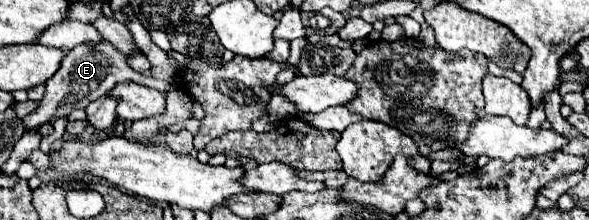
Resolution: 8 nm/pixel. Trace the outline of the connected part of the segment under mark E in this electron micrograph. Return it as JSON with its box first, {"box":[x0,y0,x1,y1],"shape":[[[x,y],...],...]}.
{"box":[23,40,179,130],"shape":[[[101,40],[97,44],[81,44],[81,46],[69,50],[69,54],[63,58],[59,70],[53,74],[51,80],[47,80],[47,92],[45,92],[43,100],[39,102],[39,108],[23,118],[25,128],[37,130],[41,124],[49,122],[51,118],[67,118],[69,112],[73,112],[77,108],[87,108],[89,102],[97,100],[99,96],[105,96],[117,82],[123,82],[123,80],[135,80],[141,85],[160,92],[179,90],[179,87],[173,82],[141,76],[141,73],[135,72],[127,64],[125,54],[107,40]]]}

